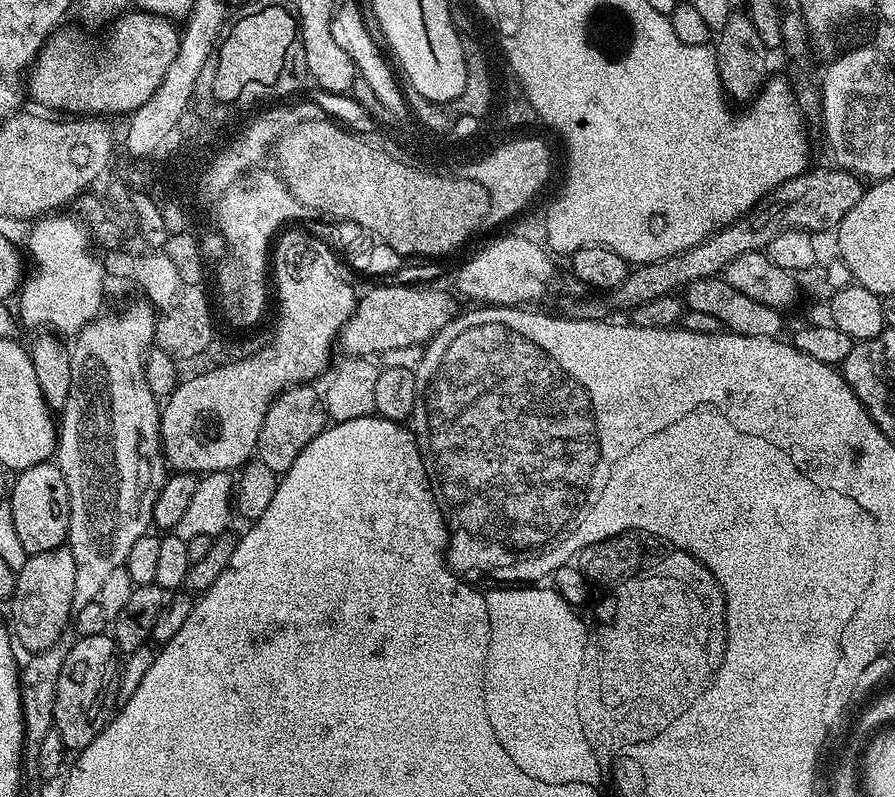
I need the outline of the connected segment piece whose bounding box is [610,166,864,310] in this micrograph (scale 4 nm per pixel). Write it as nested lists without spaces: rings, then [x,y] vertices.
[[[813,167],[802,175],[780,184],[764,196],[747,215],[741,216],[727,228],[718,230],[698,246],[690,246],[690,250],[670,254],[649,264],[635,265],[627,278],[611,289],[613,306],[631,310],[642,302],[650,302],[650,298],[671,296],[677,290],[687,288],[690,282],[698,282],[698,278],[720,276],[724,267],[734,262],[738,254],[763,251],[778,234],[788,229],[802,229],[811,233],[835,229],[854,203],[858,202],[864,184],[861,177],[853,175],[852,172],[831,167]]]

